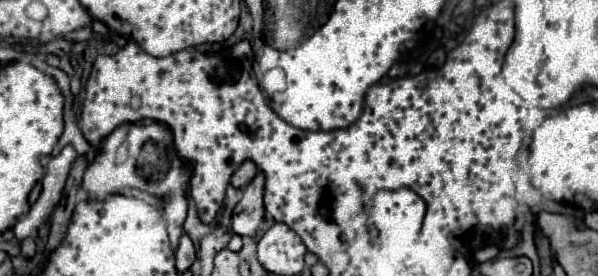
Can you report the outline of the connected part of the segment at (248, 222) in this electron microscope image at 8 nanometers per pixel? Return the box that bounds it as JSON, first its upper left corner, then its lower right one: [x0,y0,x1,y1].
[232,172,264,236]

